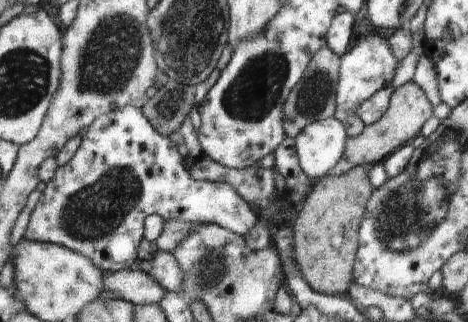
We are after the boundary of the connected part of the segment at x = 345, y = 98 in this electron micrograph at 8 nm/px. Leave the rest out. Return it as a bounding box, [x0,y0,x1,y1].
[334,34,397,138]

